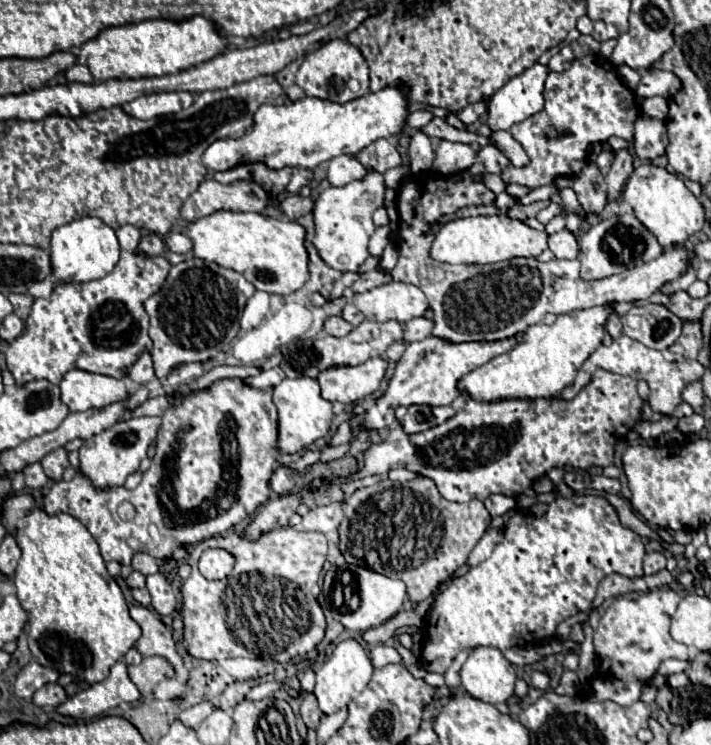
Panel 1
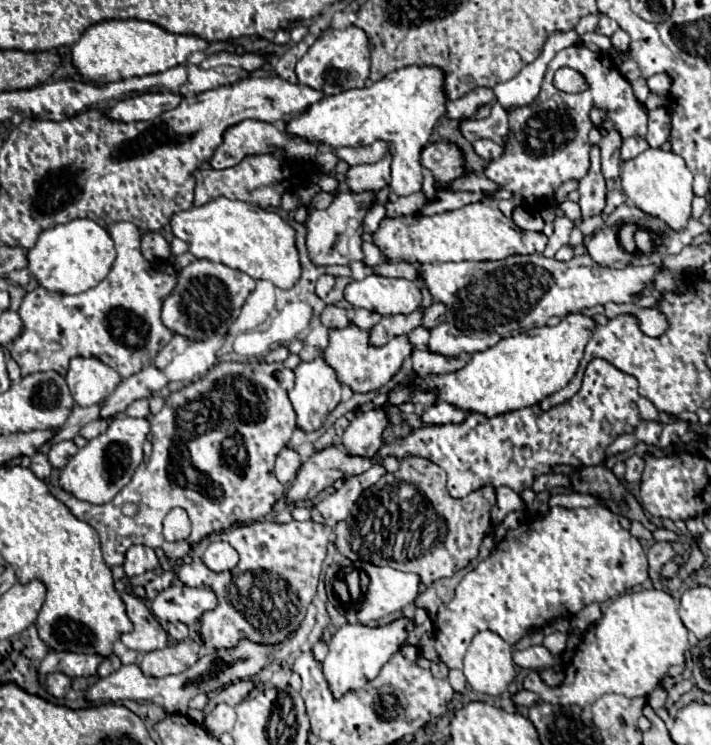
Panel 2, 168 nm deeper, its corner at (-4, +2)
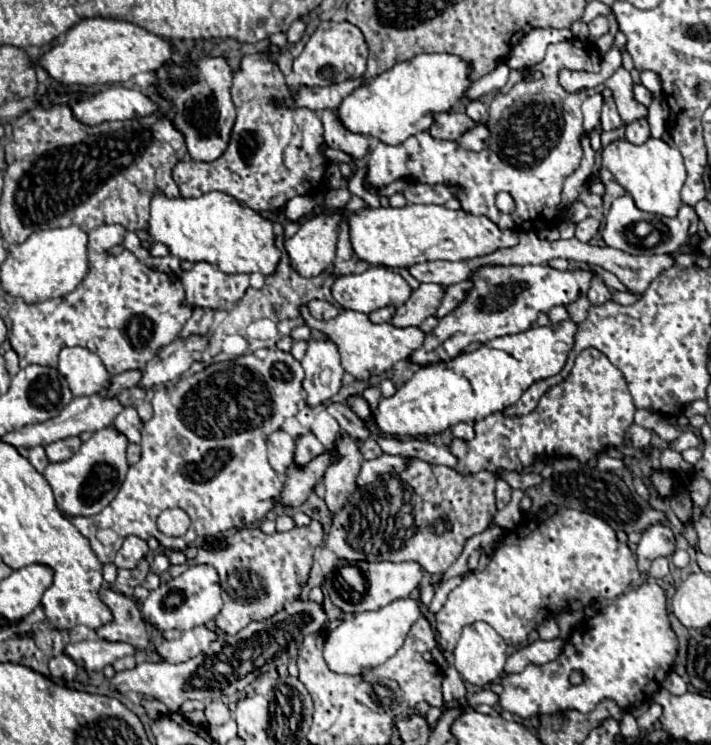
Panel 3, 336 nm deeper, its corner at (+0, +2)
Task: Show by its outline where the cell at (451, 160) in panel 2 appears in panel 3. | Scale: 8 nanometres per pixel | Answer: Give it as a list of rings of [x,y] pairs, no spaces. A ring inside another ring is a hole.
[[[570,39],[570,41],[562,41],[562,43],[554,43],[548,47],[546,57],[542,61],[542,65],[538,65],[538,69],[542,71],[542,79],[538,81],[520,81],[516,83],[506,95],[498,93],[490,105],[490,119],[488,119],[488,129],[490,129],[490,145],[488,149],[476,153],[476,151],[468,151],[462,145],[458,145],[456,141],[440,141],[434,139],[430,133],[418,133],[410,139],[406,139],[402,145],[386,145],[386,143],[378,143],[368,159],[368,173],[364,177],[364,187],[370,193],[376,193],[380,187],[390,185],[396,179],[408,179],[408,181],[418,181],[418,183],[450,183],[450,185],[460,185],[462,193],[458,195],[462,209],[474,215],[486,215],[488,219],[492,219],[500,229],[514,229],[514,231],[540,231],[540,229],[548,229],[548,227],[556,227],[558,225],[558,211],[556,207],[560,205],[560,193],[562,193],[562,185],[564,179],[568,175],[572,175],[578,167],[580,167],[580,159],[582,159],[582,145],[580,145],[580,137],[582,137],[582,111],[580,105],[586,97],[600,93],[604,89],[614,91],[614,101],[618,107],[618,113],[622,115],[622,123],[628,125],[632,121],[644,119],[648,109],[644,105],[640,105],[634,99],[632,93],[632,77],[630,73],[620,67],[610,79],[606,79],[606,83],[598,85],[596,89],[590,91],[580,91],[580,93],[566,93],[560,85],[558,85],[558,71],[560,69],[576,69],[576,71],[592,71],[598,73],[600,71],[600,53],[598,49],[590,43],[590,41],[580,41],[580,39]],[[500,191],[508,191],[512,195],[512,199],[516,201],[516,209],[510,215],[504,215],[496,209],[494,199],[496,193]]]

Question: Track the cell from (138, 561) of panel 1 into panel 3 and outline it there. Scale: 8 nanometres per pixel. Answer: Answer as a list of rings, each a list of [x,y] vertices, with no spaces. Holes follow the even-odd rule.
[[[126,537],[124,545],[116,553],[114,565],[120,567],[120,569],[134,569],[138,565],[138,561],[144,559],[146,555],[148,555],[146,541],[138,539],[138,537]]]

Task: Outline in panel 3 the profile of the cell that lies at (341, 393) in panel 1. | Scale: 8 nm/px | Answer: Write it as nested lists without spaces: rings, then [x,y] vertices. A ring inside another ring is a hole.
[[[302,307],[302,317],[310,329],[322,331],[338,347],[344,371],[354,375],[358,381],[368,381],[372,375],[386,373],[388,369],[394,367],[394,363],[410,359],[410,355],[424,343],[424,333],[418,327],[398,329],[390,323],[374,325],[364,313],[356,311],[342,311],[338,317],[330,321],[318,321],[308,313],[306,307]]]

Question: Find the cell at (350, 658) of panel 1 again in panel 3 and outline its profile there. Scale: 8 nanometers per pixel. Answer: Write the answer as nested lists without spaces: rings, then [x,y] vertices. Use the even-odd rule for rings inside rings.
[[[402,599],[378,611],[368,611],[344,619],[336,629],[330,629],[324,643],[324,659],[330,671],[338,675],[362,675],[368,669],[386,663],[404,643],[410,627],[420,619],[420,607],[414,599]]]

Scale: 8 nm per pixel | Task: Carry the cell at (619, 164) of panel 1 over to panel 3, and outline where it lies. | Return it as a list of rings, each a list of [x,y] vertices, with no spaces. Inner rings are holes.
[[[642,119],[642,121],[634,121],[630,125],[626,125],[626,133],[624,133],[624,139],[632,145],[642,145],[650,139],[650,129],[648,129],[648,121]]]

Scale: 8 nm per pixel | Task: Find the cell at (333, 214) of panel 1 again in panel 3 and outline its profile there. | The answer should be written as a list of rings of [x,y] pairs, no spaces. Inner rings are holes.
[[[338,211],[318,213],[302,223],[294,237],[286,239],[284,247],[298,273],[304,277],[316,277],[332,265],[336,257],[340,219]]]

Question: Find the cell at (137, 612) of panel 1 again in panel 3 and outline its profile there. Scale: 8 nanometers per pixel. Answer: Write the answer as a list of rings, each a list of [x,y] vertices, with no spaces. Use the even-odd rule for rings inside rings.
[[[110,587],[100,589],[102,601],[110,607],[114,619],[108,625],[102,625],[96,635],[106,641],[122,641],[132,645],[136,651],[144,651],[150,643],[150,635],[146,629],[146,623],[142,619],[142,613],[138,609],[138,603],[118,591],[112,591]]]

